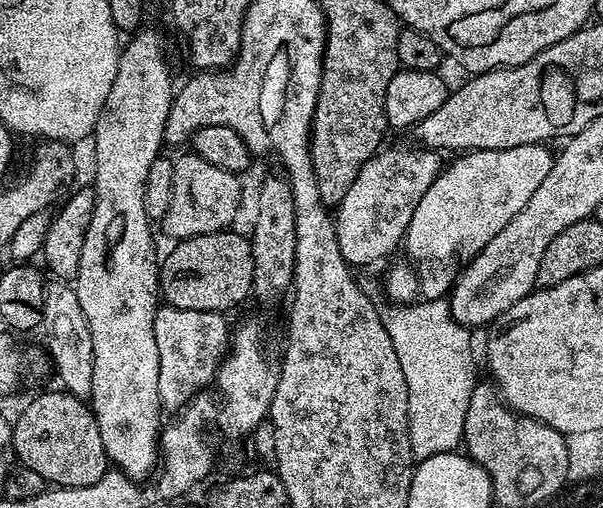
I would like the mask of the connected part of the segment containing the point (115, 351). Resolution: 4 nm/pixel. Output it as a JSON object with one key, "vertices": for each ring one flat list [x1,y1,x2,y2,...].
{"vertices":[[140,27,127,38,126,44,121,48,118,59,118,75,114,79,114,87,110,87,110,95,106,95,104,109,98,115,96,128,90,138,91,144,96,144,96,182,94,188,94,219,90,219,90,231,86,231,86,243,82,243,82,260,78,263,78,275,74,279,74,288,78,295,78,303,86,315,86,323,90,323,90,339,94,339,94,379,92,380,92,395,90,408,98,423,98,431,102,431,102,447,106,447,106,455,109,462,121,473,134,481,143,482,151,478,157,472,160,460,160,434,162,432,162,420,160,421,160,409,162,402,158,391,158,339,154,339,154,315,162,304,160,296,160,274,158,272,158,253,156,257,156,241,152,238,153,222,146,213,146,187,147,176,150,167,153,166,156,157,161,156,165,148,164,128,166,127,166,115,170,115,170,107,174,96,174,84,168,78,168,61,164,58,164,41,156,29,144,29]]}

